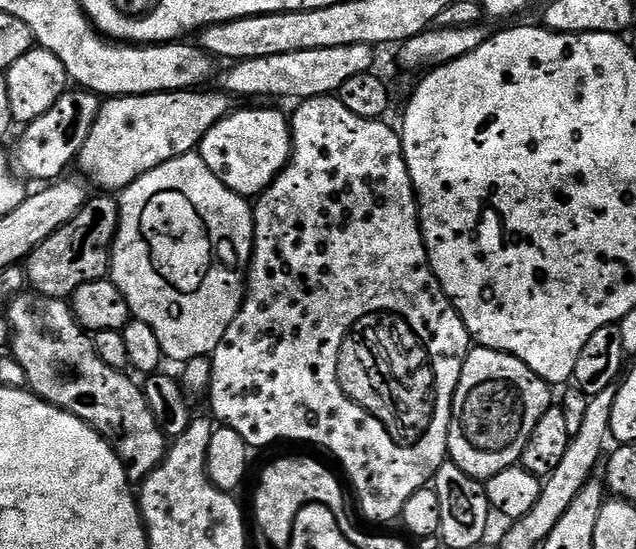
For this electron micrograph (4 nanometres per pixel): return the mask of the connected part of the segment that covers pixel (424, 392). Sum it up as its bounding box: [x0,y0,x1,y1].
[208,94,472,524]

